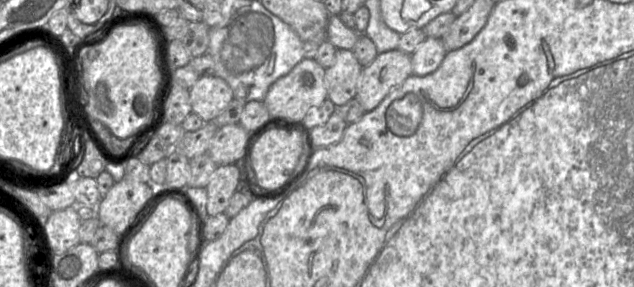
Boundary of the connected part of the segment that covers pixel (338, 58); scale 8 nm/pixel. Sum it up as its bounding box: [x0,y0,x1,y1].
[325,49,362,108]

